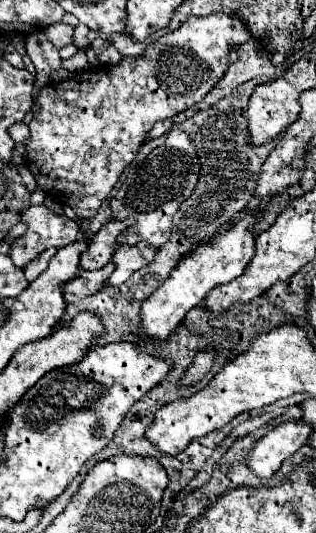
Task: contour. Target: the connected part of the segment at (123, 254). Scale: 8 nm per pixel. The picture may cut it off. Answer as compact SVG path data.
M137 243L137 245L121 245L115 255L113 255L113 263L115 263L115 271L109 279L109 285L121 285L125 283L137 269L145 267L147 263L151 263L151 259L155 257L157 247L151 247L149 243Z

